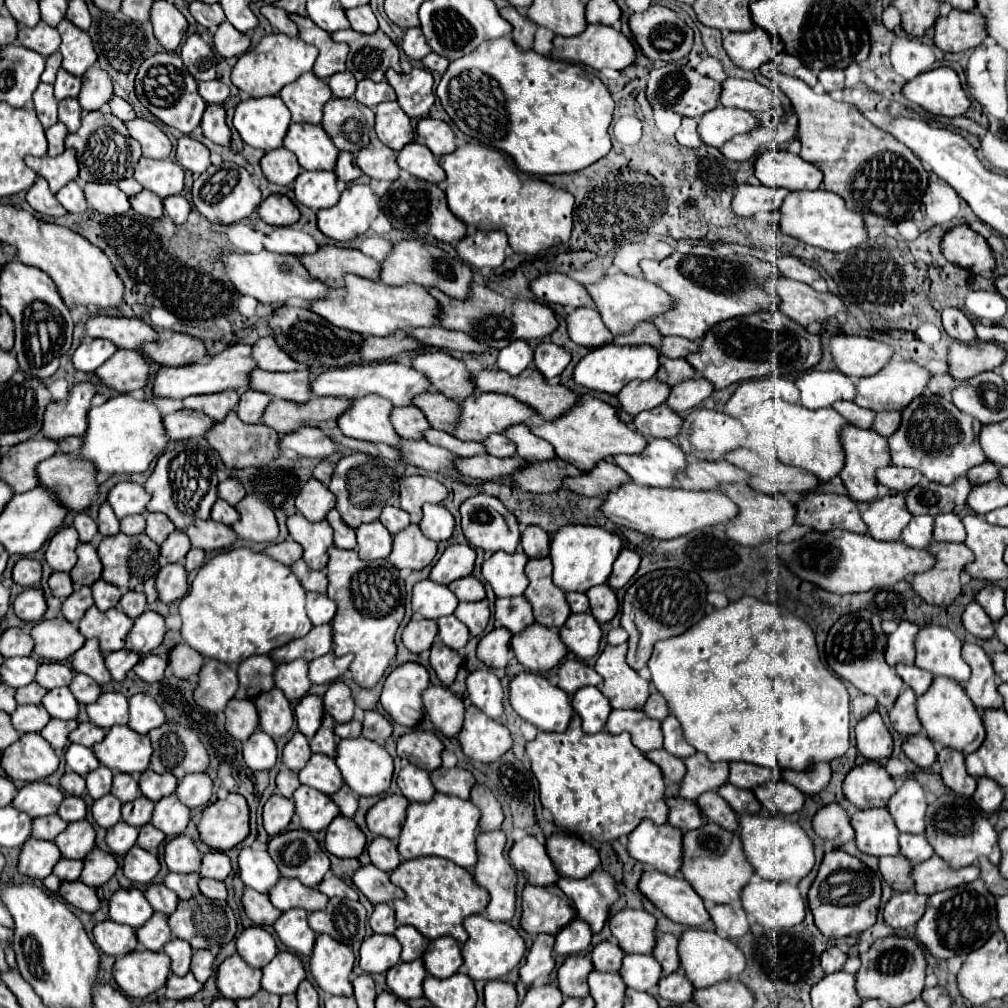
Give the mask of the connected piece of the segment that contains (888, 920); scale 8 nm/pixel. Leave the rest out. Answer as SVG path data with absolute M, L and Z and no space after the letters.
M916 891L894 893L884 907L884 923L892 929L906 929L916 925L924 915L926 901L928 895L920 895Z

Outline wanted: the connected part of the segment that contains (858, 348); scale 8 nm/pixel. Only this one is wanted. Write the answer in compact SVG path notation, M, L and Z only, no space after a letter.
M838 333L830 337L830 353L836 369L848 377L870 377L892 357L892 347L862 335Z

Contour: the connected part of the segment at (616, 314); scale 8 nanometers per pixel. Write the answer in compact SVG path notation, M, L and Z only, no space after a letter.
M608 271L598 283L586 285L586 291L590 293L596 311L602 315L604 325L614 335L622 335L626 331L632 331L632 327L640 321L648 321L656 315L662 315L670 307L670 295L666 295L660 287L654 287L654 283L646 279L634 279L628 277L622 271Z

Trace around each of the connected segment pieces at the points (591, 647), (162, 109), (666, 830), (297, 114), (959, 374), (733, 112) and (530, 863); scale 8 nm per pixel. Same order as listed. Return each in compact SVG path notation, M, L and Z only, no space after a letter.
M572 613L560 627L560 639L580 659L590 659L598 653L602 631L592 613Z
M162 51L162 53L156 53L150 59L146 59L138 69L134 87L136 87L138 101L152 115L156 115L162 123L166 123L170 127L176 127L178 131L182 131L186 135L192 133L192 129L196 129L200 125L206 103L198 93L198 83L186 71L186 67L184 67L178 53Z
M644 819L628 835L628 853L640 863L648 863L666 875L676 875L682 867L682 831L670 823L654 825Z
M306 73L286 85L280 91L280 97L290 109L292 121L318 125L322 121L322 107L332 97L332 91L324 79L318 79L314 73Z
M954 341L948 347L948 373L962 381L982 371L992 371L1002 365L1006 353L996 343L962 343Z
M718 105L714 111L708 111L702 115L698 133L700 139L710 145L720 149L724 143L728 143L734 135L738 133L748 133L760 125L760 119L744 109L728 109Z
M532 835L514 843L510 849L512 865L524 873L530 885L554 885L558 881L558 871L546 853L546 847Z

